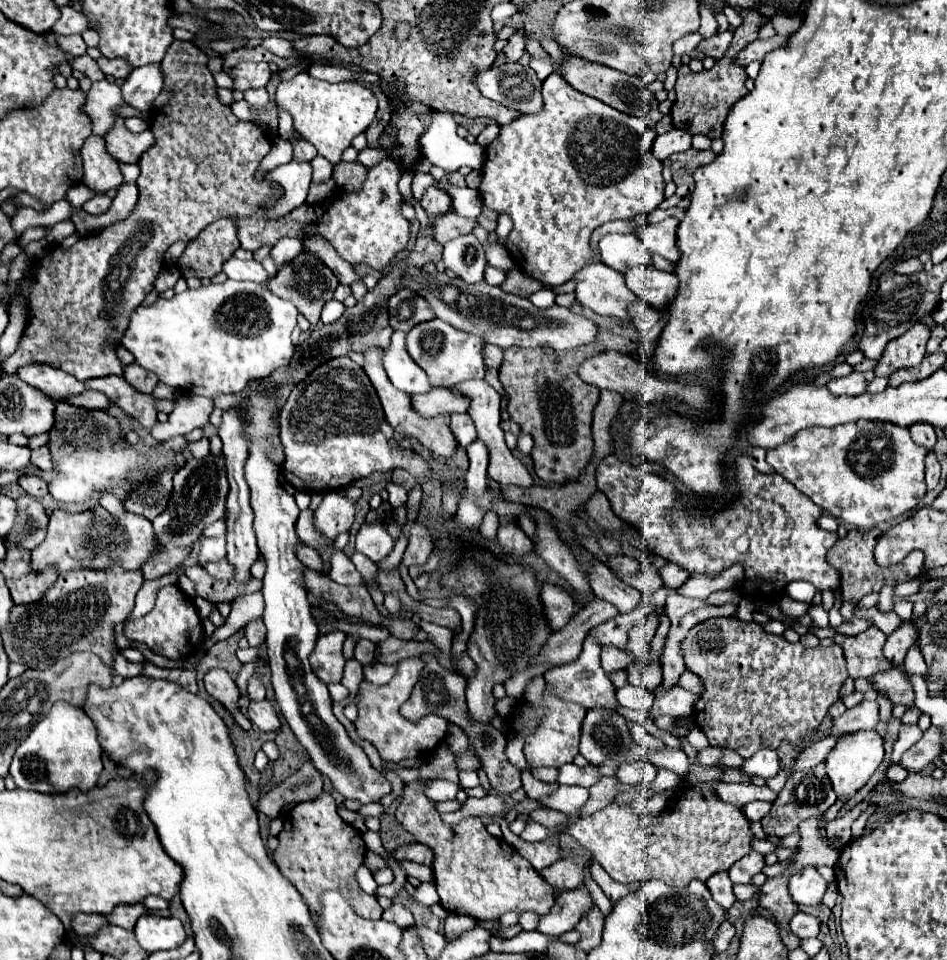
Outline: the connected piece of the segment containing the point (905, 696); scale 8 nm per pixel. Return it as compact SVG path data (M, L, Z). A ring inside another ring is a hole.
M889 669L889 673L877 673L877 677L871 677L873 687L881 689L895 705L913 705L915 691L913 685L903 669Z

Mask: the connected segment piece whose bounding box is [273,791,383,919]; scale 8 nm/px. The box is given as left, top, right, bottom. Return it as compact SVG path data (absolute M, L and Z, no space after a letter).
M323 791L315 801L299 803L289 811L285 827L279 833L279 847L273 853L273 859L279 871L297 887L309 905L311 913L317 915L317 897L325 889L341 891L355 913L365 919L381 919L383 909L377 903L375 895L367 895L357 883L357 869L363 865L367 847L361 839L361 833L345 823L337 815L337 803L329 791Z

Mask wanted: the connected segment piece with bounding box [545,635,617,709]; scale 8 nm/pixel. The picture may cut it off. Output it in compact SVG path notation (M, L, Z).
M589 635L583 641L583 651L581 651L581 655L579 655L577 661L561 665L561 667L555 667L555 669L551 669L551 671L545 673L547 687L551 687L559 697L563 697L567 701L573 701L573 703L581 703L587 709L593 709L593 707L615 709L617 707L615 687L609 681L607 673L603 671L603 667L599 663L599 655L601 655L601 643L593 635Z

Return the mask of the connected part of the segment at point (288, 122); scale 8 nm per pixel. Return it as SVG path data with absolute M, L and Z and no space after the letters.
M278 107L278 113L279 113L279 129L278 129L279 136L284 140L289 141L290 134L294 129L293 120L289 113L287 113L287 111L285 111L284 109L281 109L280 107Z

